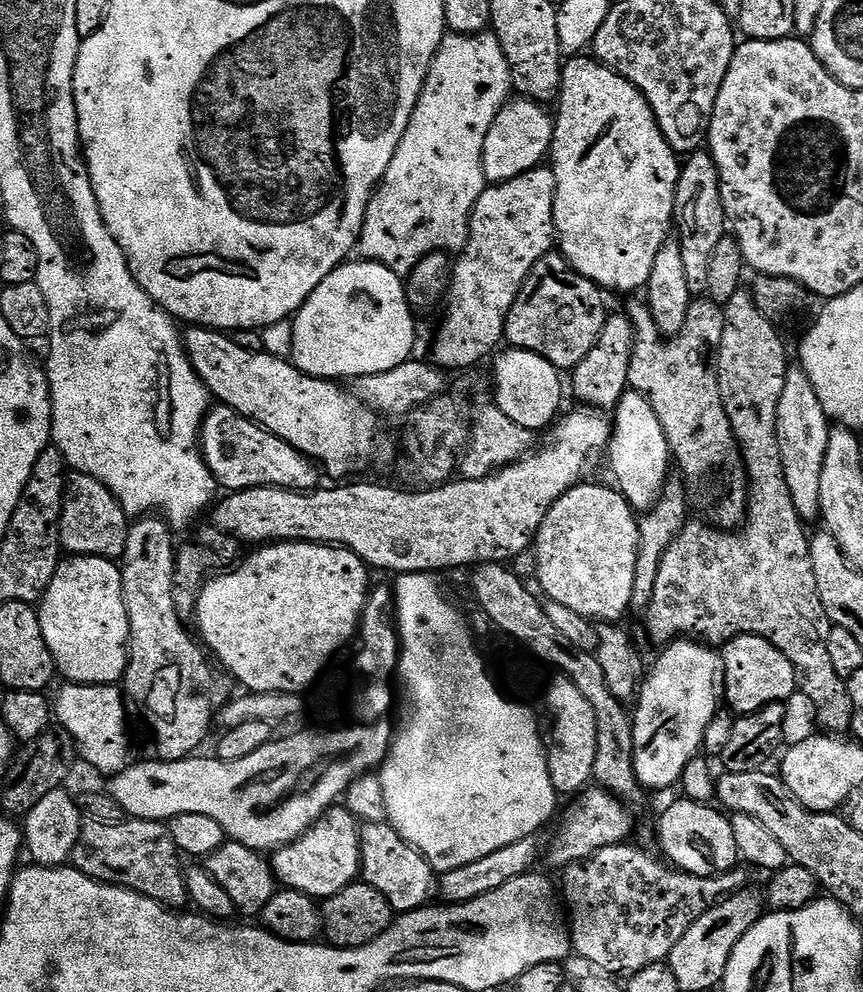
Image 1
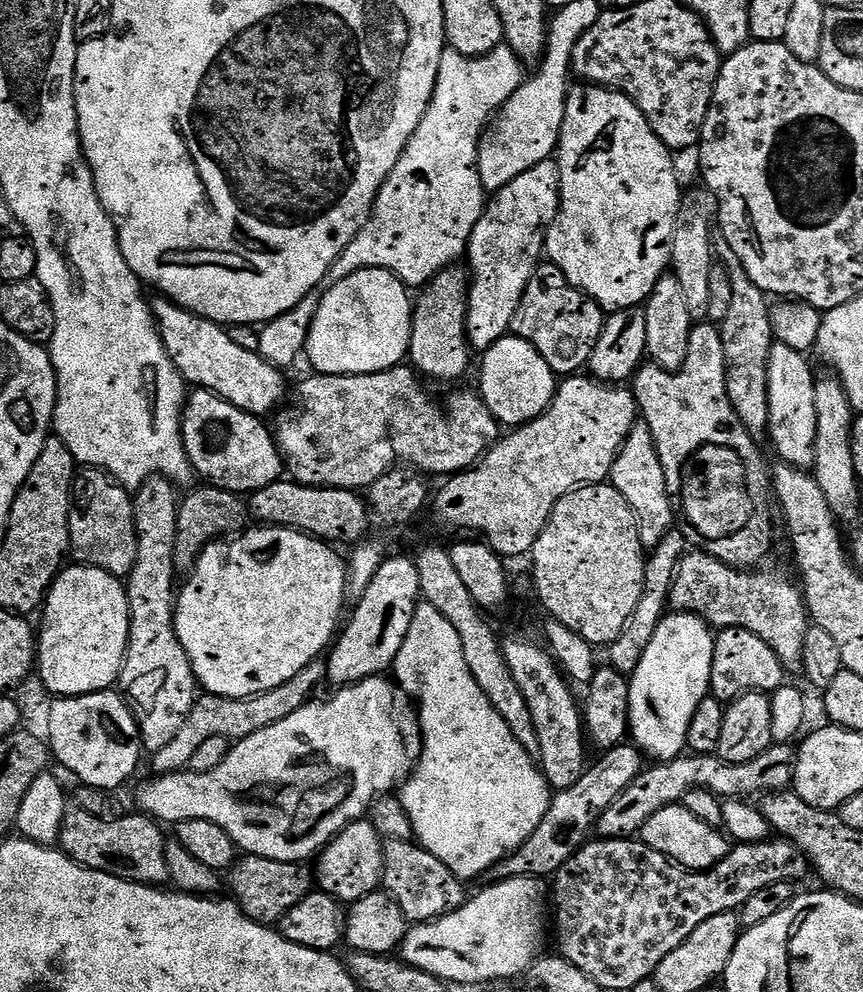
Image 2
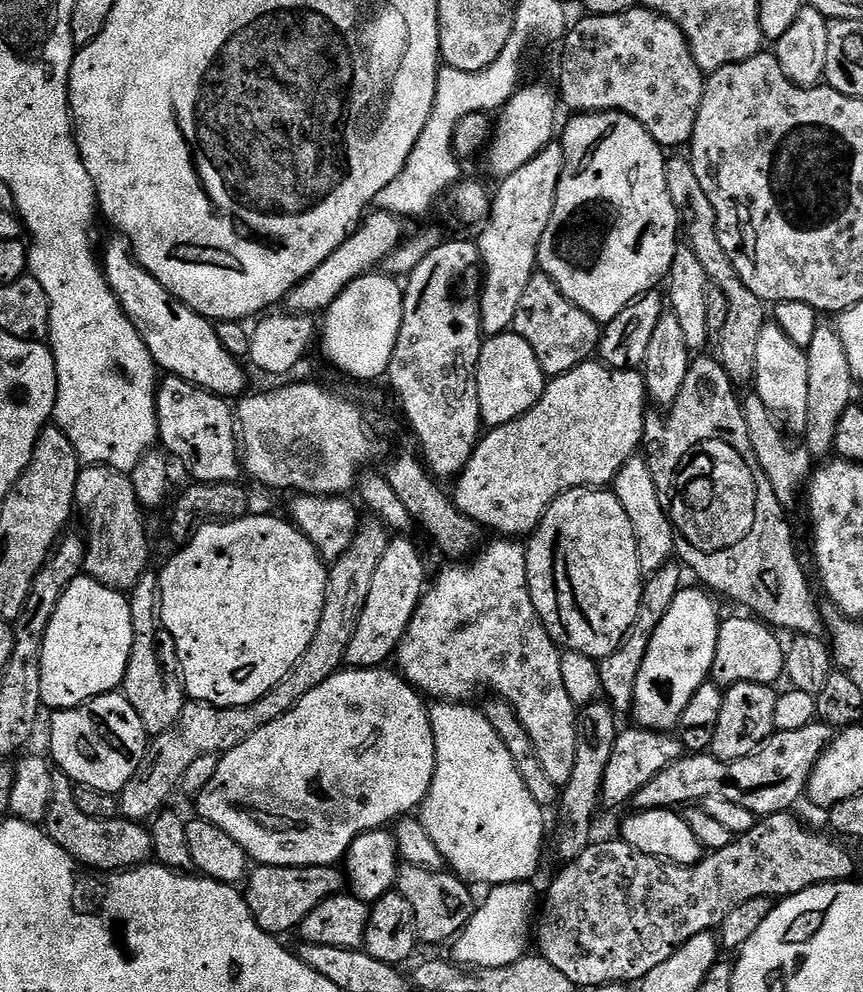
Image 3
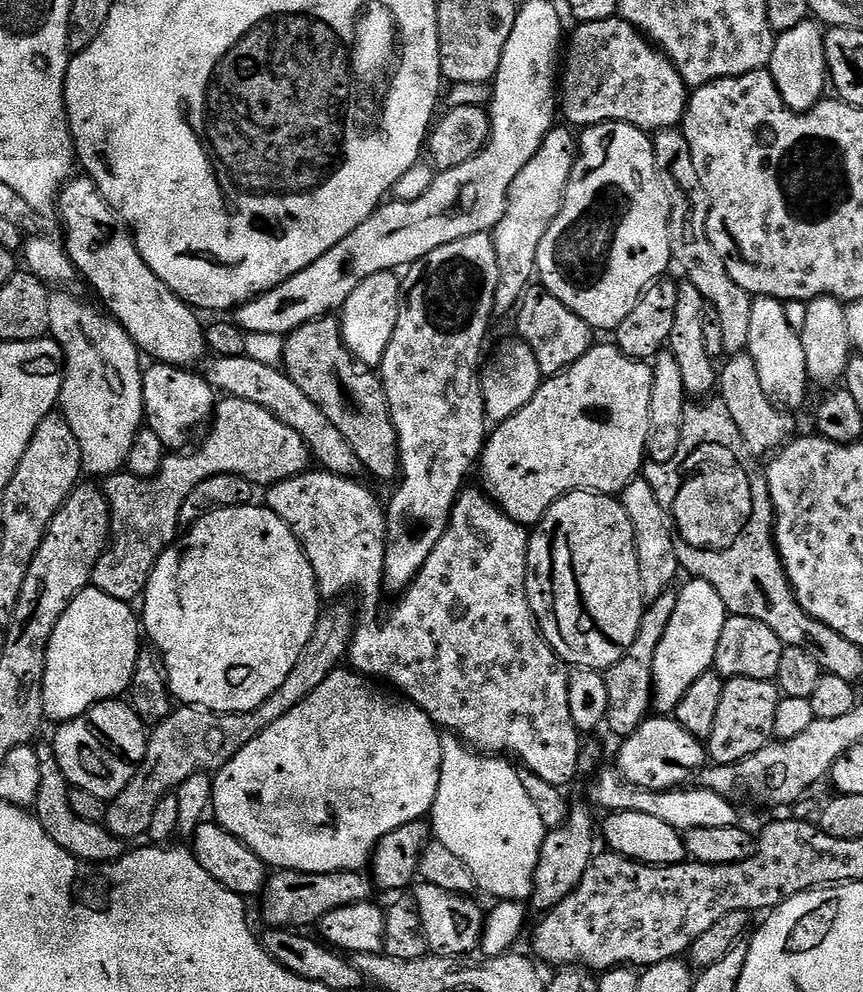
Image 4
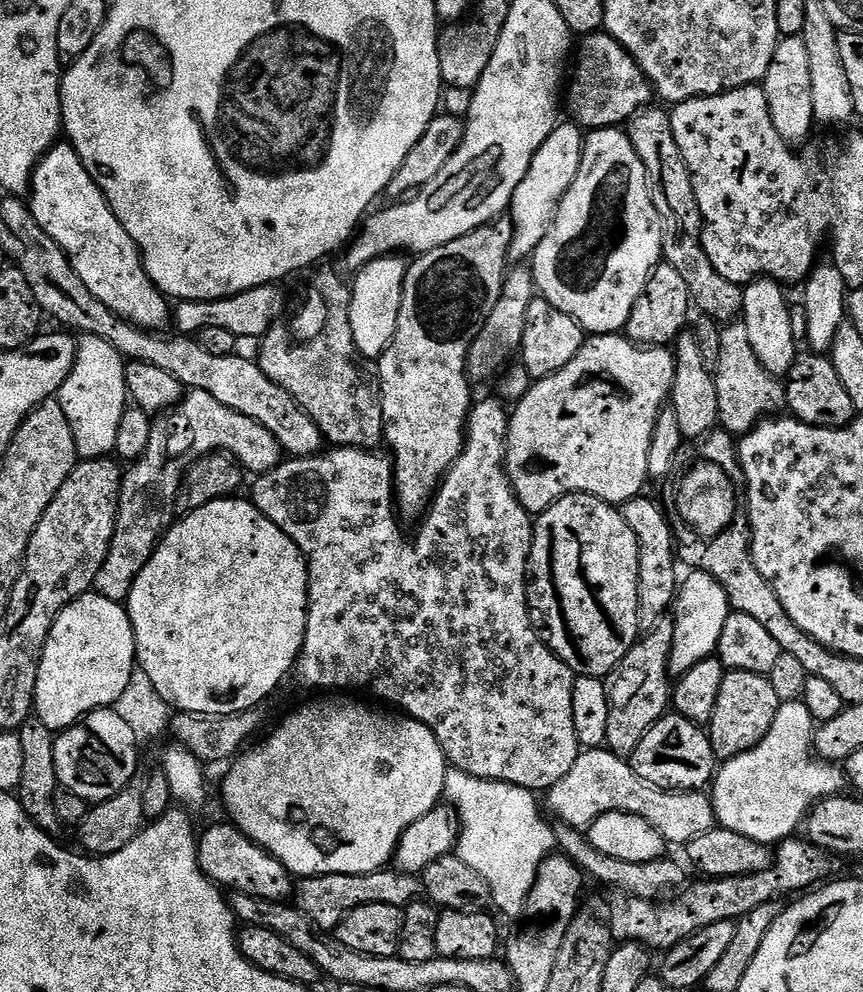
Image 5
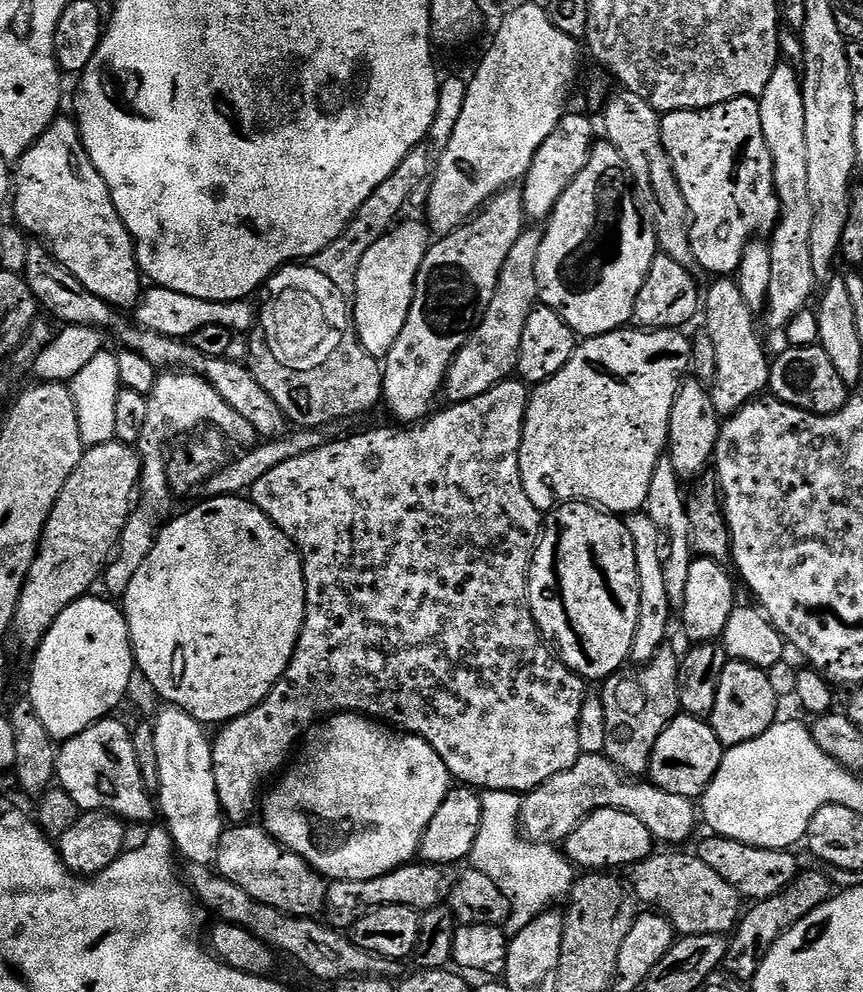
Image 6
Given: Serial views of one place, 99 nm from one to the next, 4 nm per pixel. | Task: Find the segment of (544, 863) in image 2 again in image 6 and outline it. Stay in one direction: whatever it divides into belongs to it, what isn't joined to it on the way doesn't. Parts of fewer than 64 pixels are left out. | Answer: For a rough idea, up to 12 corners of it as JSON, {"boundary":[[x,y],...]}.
{"boundary":[[675,716],[647,779],[700,798],[725,751],[707,719]]}

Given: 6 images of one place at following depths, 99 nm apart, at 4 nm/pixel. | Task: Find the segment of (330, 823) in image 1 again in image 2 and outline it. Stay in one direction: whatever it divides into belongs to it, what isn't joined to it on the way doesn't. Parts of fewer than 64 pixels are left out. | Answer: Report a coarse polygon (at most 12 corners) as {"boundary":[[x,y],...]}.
{"boundary":[[347,824],[315,864],[319,891],[350,906],[381,887],[384,840]]}

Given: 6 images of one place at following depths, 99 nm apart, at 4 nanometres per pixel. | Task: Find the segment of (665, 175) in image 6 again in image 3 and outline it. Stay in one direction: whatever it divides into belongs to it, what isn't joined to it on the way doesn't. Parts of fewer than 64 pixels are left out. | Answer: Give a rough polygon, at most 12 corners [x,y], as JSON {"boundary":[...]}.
{"boundary":[[687,155],[668,160],[682,236],[726,294],[718,359],[733,384],[756,379],[766,304],[718,242],[714,206]]}

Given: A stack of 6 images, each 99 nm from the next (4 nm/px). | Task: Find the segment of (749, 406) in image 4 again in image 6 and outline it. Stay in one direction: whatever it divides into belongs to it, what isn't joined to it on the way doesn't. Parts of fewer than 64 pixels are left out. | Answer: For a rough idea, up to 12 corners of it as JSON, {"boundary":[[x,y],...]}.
{"boundary":[[732,278],[702,296],[714,338],[714,410],[733,416],[768,388],[770,356]]}

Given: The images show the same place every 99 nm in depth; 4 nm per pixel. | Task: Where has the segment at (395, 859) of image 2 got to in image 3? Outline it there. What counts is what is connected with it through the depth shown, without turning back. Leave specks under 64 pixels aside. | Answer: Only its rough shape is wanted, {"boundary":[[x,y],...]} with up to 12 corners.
{"boundary":[[401,863],[395,891],[423,943],[455,941],[478,907],[465,881]]}

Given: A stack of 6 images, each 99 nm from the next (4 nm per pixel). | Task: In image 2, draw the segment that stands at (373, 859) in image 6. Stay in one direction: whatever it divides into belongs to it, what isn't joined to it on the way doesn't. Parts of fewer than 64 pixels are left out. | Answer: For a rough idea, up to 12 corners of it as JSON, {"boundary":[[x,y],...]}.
{"boundary":[[372,676],[160,774],[139,811],[241,853],[319,857],[424,753]]}

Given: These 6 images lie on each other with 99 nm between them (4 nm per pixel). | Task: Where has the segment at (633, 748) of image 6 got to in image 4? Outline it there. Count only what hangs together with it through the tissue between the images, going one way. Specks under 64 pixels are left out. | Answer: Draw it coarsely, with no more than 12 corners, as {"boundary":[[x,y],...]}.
{"boundary":[[676,592],[644,609],[638,638],[603,673],[606,728],[634,734],[652,707],[654,653]]}

